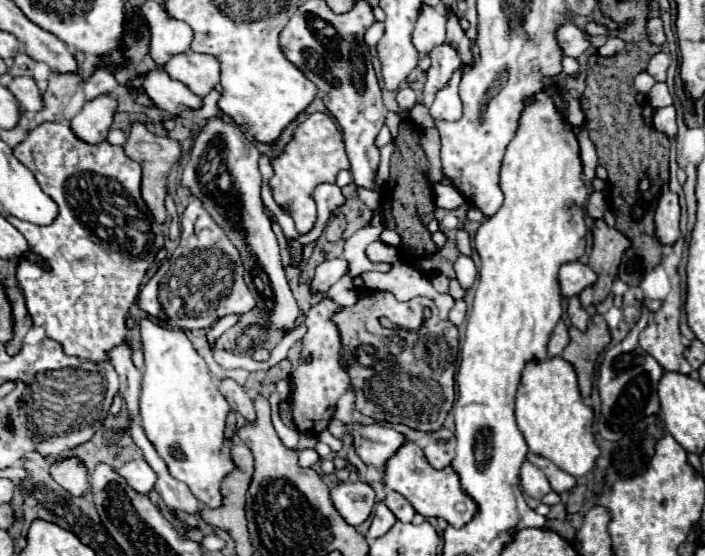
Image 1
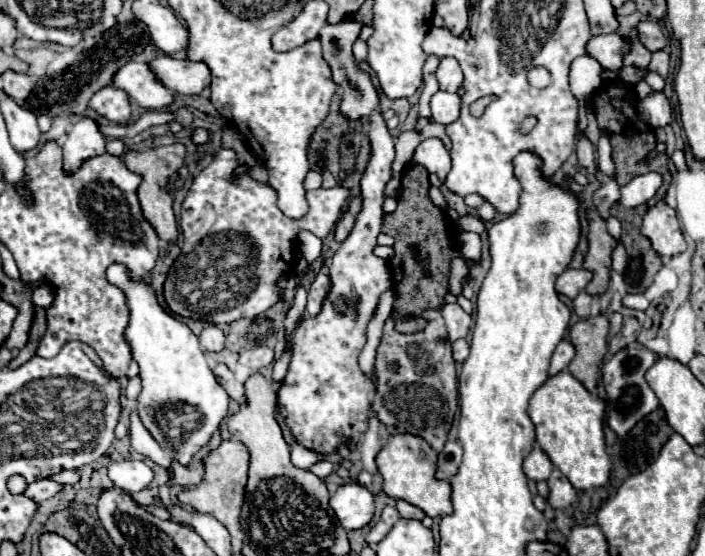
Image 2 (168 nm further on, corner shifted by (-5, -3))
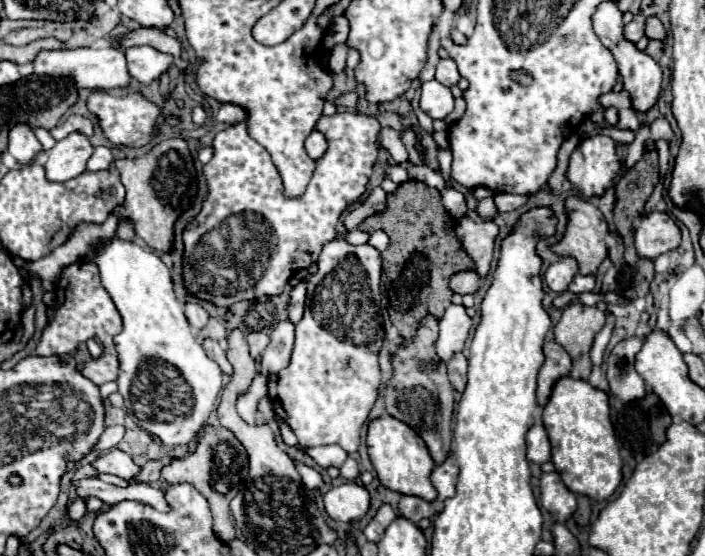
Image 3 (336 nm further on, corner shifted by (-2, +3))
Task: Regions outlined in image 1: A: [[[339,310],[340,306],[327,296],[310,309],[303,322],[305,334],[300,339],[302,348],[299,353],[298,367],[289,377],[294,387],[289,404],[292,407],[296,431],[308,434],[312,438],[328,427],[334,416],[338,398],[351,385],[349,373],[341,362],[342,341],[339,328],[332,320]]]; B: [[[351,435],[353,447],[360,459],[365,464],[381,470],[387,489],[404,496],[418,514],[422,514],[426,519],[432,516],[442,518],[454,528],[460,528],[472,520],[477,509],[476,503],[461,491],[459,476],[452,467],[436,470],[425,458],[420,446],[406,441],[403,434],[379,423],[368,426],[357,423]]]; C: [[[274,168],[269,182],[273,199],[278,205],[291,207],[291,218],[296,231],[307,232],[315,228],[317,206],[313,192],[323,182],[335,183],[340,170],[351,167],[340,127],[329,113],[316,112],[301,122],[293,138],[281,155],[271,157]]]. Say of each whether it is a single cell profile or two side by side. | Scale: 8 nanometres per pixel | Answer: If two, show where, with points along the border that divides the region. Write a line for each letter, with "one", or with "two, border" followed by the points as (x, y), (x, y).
A: one
B: two, border (405, 440), (383, 463), (382, 469)
C: one

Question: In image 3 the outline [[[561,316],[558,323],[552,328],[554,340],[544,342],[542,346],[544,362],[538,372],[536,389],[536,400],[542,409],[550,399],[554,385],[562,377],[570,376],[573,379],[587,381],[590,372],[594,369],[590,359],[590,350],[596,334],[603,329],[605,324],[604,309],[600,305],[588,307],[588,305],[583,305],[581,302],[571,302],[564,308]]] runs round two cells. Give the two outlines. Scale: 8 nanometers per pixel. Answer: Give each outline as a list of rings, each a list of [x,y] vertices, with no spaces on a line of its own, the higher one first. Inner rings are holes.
[[[571,302],[561,316],[552,328],[554,340],[572,359],[570,377],[587,381],[594,369],[590,350],[596,334],[605,324],[604,309],[600,305],[588,307],[581,302]]]
[[[547,341],[542,346],[544,362],[538,372],[536,400],[541,408],[549,401],[554,385],[562,377],[569,377],[572,369],[572,359],[558,342]]]

